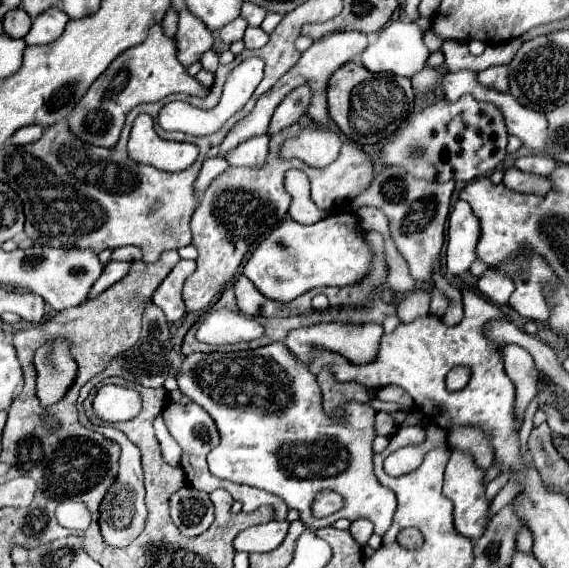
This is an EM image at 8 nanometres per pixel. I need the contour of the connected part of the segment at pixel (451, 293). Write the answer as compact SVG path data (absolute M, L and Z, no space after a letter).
M436 267L433 271L433 280L437 288L439 288L449 300L449 307L442 316L442 320L448 326L457 325L464 315L461 292L447 282L447 280L441 275L439 267Z

